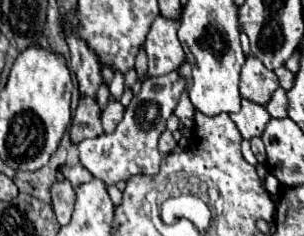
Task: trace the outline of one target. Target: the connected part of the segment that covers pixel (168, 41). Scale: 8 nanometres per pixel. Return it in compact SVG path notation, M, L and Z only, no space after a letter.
M154 19L152 29L146 37L146 53L148 53L148 75L166 75L184 61L182 45L176 37L178 21L172 19Z

